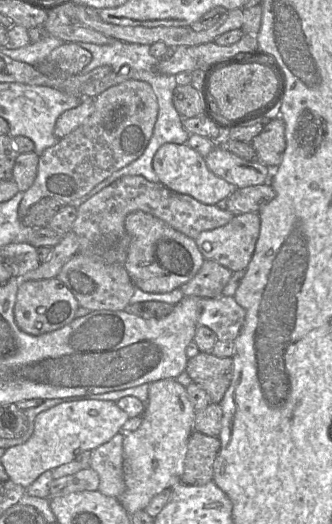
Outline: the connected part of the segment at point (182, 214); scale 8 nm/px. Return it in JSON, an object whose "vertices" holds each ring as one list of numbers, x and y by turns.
{"vertices":[[140,175,123,176,77,208,72,232,78,236,80,242,78,253,107,264,123,265,129,248,129,236,124,222,127,215,135,211,149,213,193,240,203,231,226,225,235,216,217,205,207,205,189,195,172,191,160,182,150,182]]}

